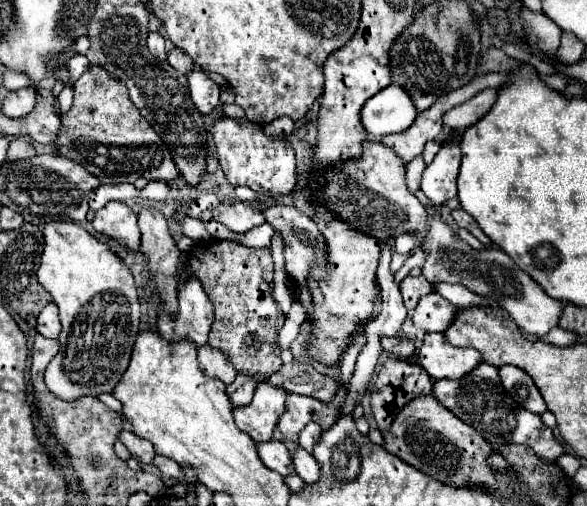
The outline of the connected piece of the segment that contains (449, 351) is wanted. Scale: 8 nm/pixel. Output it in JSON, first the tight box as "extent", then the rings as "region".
{"extent":[419,333,483,379],"region":[[[427,333],[419,349],[419,363],[433,379],[459,379],[483,361],[475,349],[461,349],[447,343],[443,333]]]}

